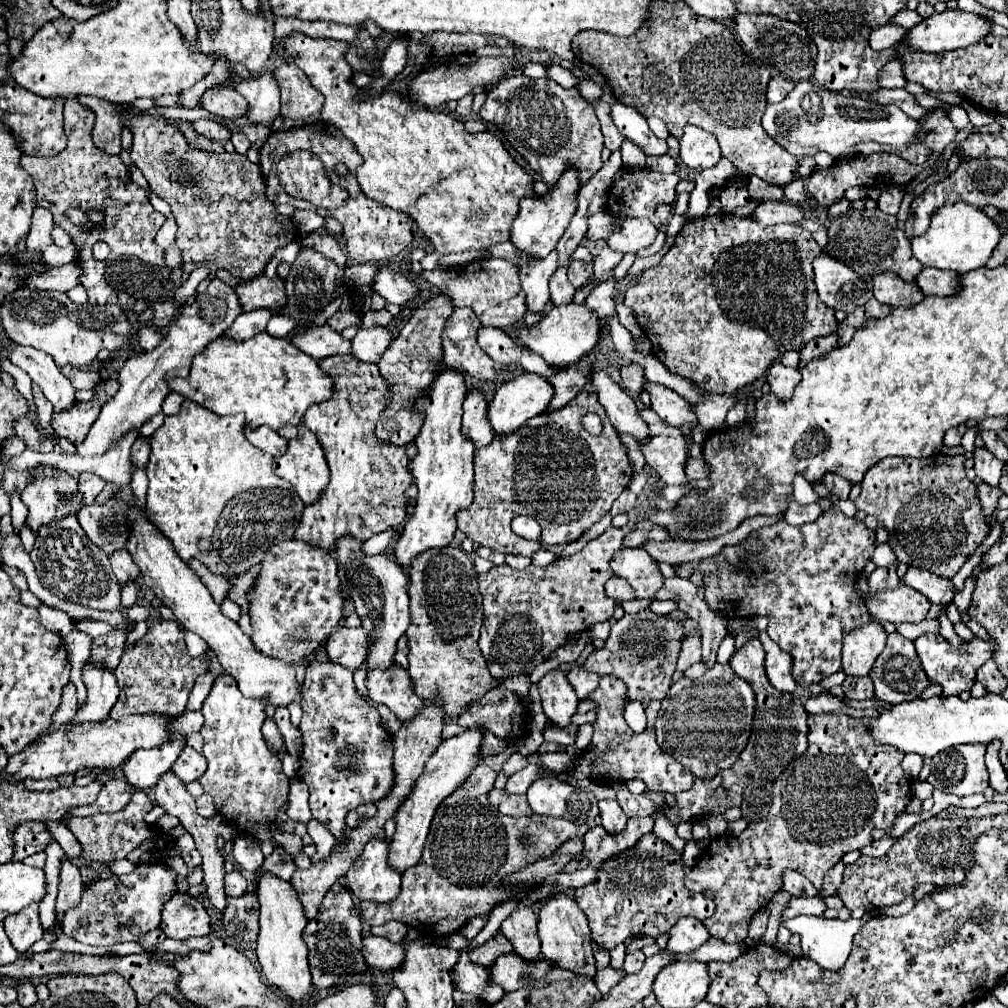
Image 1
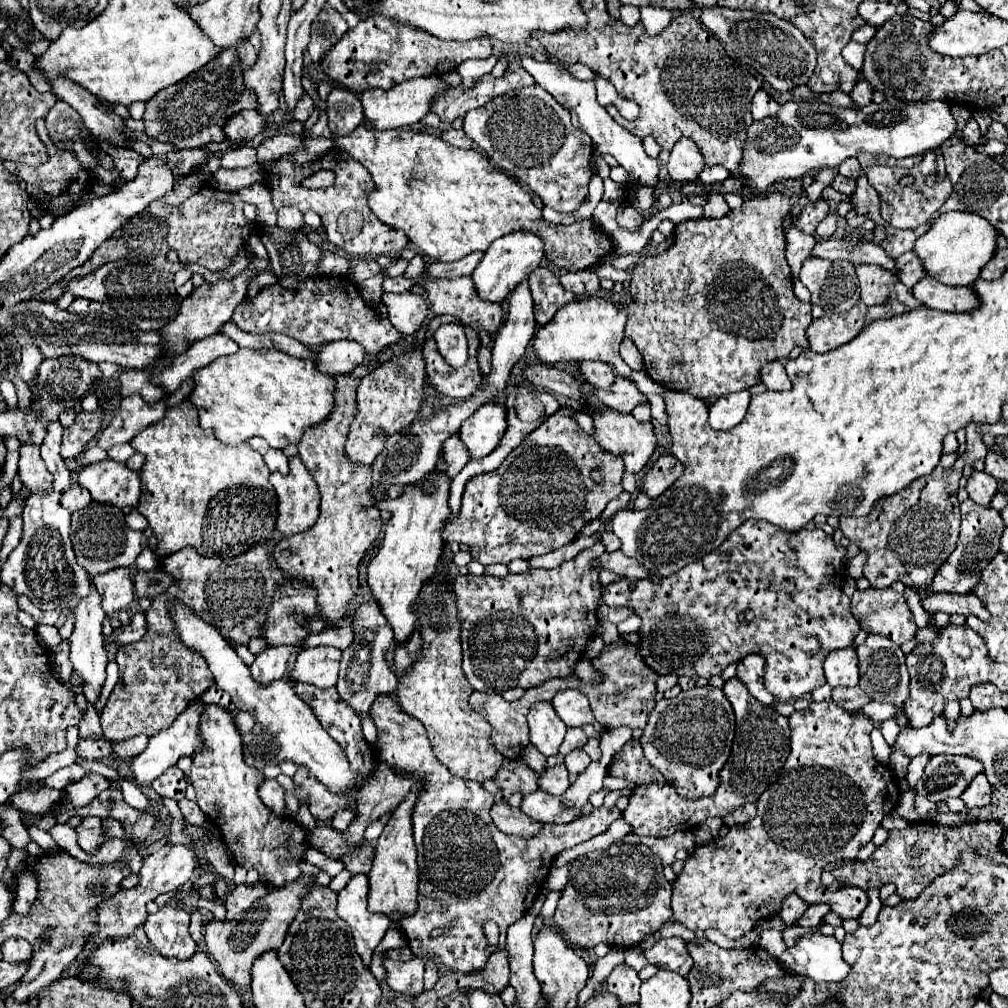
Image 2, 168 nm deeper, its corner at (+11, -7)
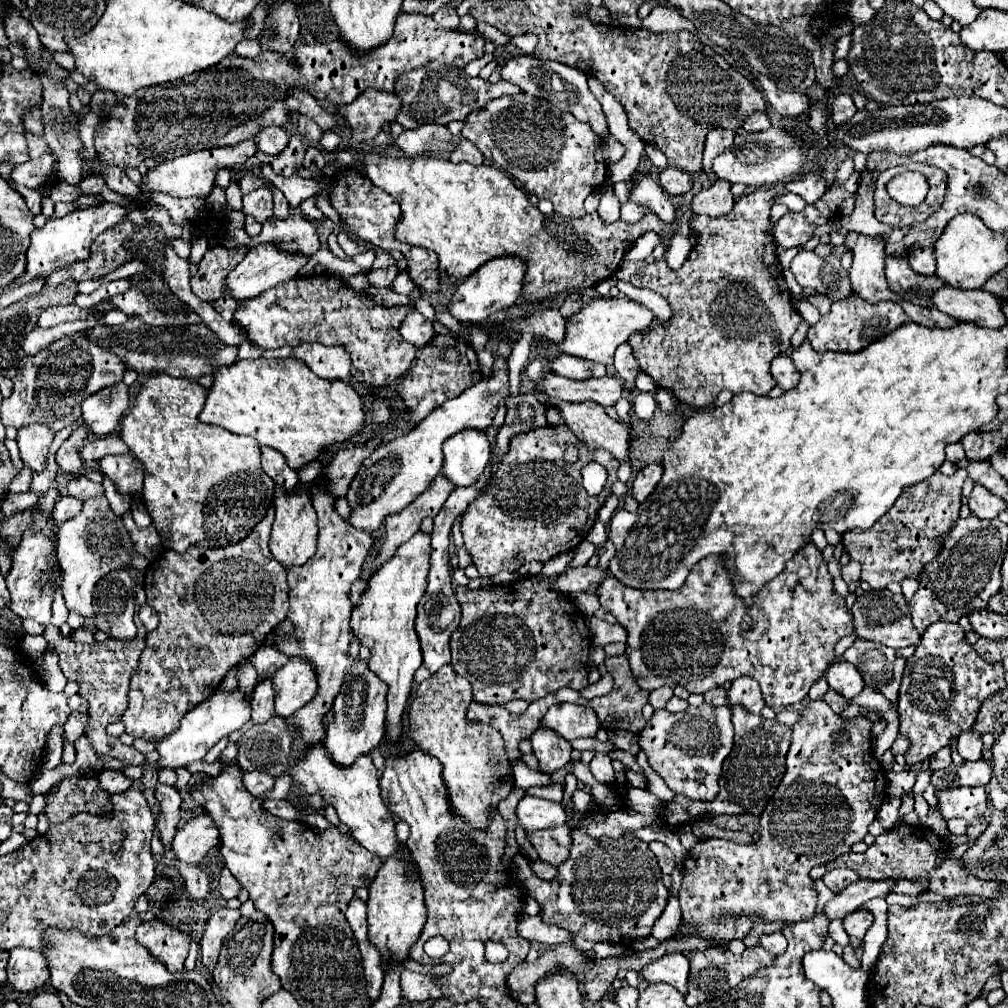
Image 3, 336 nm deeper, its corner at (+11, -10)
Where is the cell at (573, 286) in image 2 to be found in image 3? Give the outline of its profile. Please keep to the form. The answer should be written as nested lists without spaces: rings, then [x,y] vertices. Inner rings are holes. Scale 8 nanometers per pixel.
[[[570,292],[570,294],[566,296],[566,300],[564,300],[560,312],[562,312],[564,318],[566,318],[566,316],[572,316],[574,312],[578,312],[578,308],[582,308],[582,304],[584,304],[582,296],[580,296],[578,292]]]

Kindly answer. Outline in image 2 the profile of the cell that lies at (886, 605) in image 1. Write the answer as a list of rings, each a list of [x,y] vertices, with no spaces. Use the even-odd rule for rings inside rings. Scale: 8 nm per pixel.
[[[866,589],[866,591],[856,591],[852,595],[852,615],[858,619],[860,629],[866,633],[878,633],[884,637],[890,637],[894,643],[902,645],[904,641],[914,639],[916,635],[916,623],[914,617],[900,593],[894,589]]]

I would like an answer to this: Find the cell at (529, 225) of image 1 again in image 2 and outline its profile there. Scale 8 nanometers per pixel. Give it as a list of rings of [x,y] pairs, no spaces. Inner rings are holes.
[[[516,231],[506,237],[500,237],[490,245],[490,249],[484,253],[484,257],[470,275],[478,297],[490,303],[504,303],[508,293],[514,291],[522,281],[526,281],[542,259],[544,259],[544,245],[534,233]]]

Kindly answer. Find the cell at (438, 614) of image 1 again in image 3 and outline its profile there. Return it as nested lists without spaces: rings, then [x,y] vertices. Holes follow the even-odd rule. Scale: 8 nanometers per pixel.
[[[446,664],[418,686],[416,696],[410,702],[408,724],[416,746],[442,762],[442,776],[456,814],[468,824],[474,824],[474,828],[486,828],[488,810],[510,794],[514,782],[500,732],[488,724],[470,722],[466,718],[470,702],[472,688],[468,680],[458,676],[452,664]]]

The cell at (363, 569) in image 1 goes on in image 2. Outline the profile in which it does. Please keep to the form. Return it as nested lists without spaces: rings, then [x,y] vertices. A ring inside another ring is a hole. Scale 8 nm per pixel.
[[[368,601],[362,603],[354,613],[356,613],[356,621],[354,621],[356,641],[342,651],[336,689],[342,701],[346,701],[346,705],[350,705],[358,715],[362,715],[362,713],[370,713],[370,707],[376,701],[376,697],[390,695],[396,689],[398,677],[390,671],[390,667],[384,661],[384,653],[390,645],[394,645],[394,639],[390,625],[380,613],[380,607],[374,601]]]

